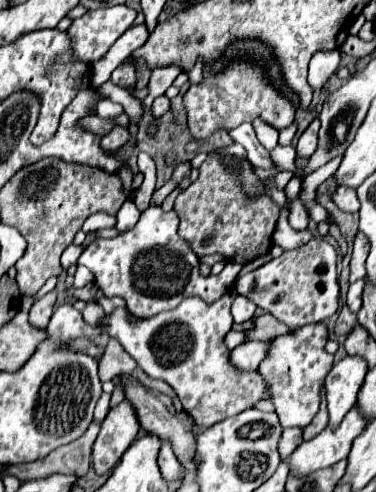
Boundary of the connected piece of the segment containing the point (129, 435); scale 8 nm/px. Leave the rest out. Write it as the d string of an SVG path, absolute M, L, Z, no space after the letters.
M125 400L111 408L101 424L101 432L93 444L93 468L97 476L111 472L131 442L137 438L139 420L133 406Z

